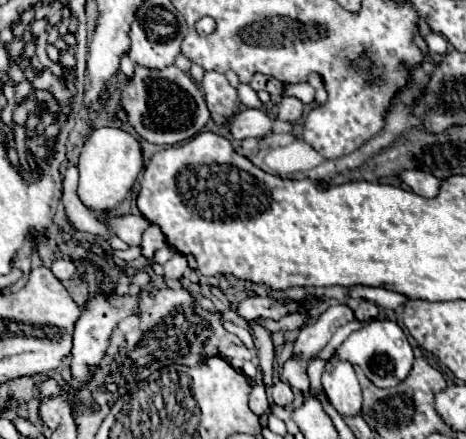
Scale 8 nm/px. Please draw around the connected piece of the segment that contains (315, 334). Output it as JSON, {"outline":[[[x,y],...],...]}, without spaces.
{"outline":[[[333,305],[325,313],[319,315],[317,321],[301,327],[299,337],[293,345],[293,357],[309,359],[323,351],[323,347],[331,341],[333,333],[345,323],[353,321],[355,315],[347,305]]]}

